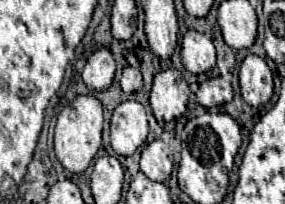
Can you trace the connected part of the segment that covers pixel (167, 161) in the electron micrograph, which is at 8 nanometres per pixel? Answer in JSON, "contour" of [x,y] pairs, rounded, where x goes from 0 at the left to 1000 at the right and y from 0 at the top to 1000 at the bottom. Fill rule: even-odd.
{"contour":[[[540,686],[498,735],[491,833],[540,892],[589,892],[604,853],[604,735],[568,696]]]}

